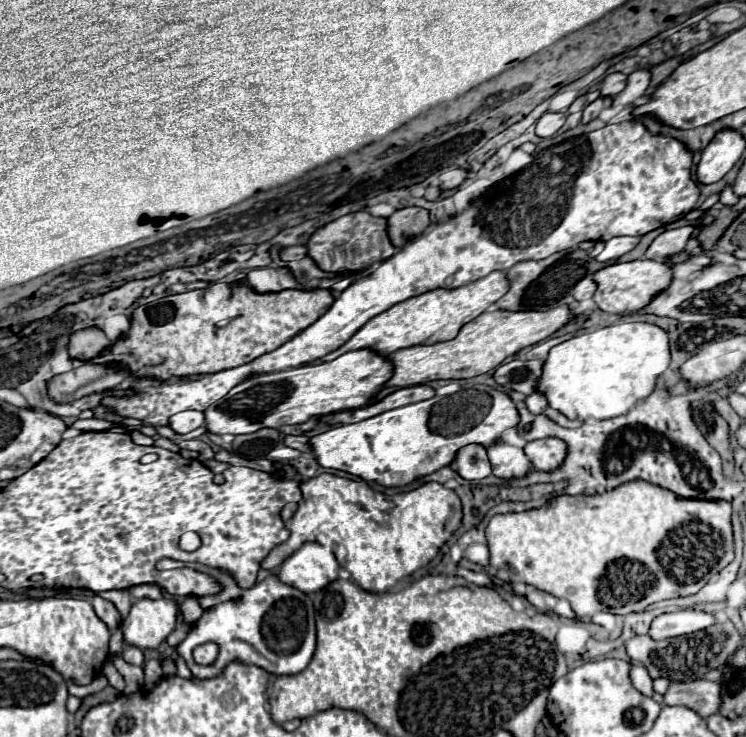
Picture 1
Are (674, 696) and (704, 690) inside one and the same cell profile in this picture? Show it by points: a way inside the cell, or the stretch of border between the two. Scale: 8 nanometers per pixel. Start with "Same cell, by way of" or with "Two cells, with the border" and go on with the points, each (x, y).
Same cell, by way of (690, 699)

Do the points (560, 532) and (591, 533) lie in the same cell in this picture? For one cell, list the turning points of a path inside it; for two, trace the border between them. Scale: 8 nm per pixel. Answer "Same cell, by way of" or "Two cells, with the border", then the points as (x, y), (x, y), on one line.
Same cell, by way of (575, 529)

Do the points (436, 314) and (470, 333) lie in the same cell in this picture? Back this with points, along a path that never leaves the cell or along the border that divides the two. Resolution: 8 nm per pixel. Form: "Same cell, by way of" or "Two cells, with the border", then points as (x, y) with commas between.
Two cells, with the border (387, 357), (389, 354), (403, 348), (431, 345), (437, 344), (437, 342), (452, 340), (467, 322), (471, 322), (479, 314), (492, 308)

